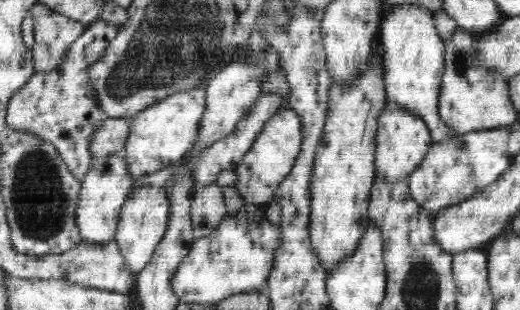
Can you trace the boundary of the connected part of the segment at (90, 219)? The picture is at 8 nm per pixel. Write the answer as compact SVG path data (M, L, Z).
M117 153L107 155L101 160L97 159L92 164L91 170L84 176L76 212L76 224L82 242L107 244L114 239L121 209L125 205L125 200L129 198L129 192L134 188L133 177L123 158L124 153Z

